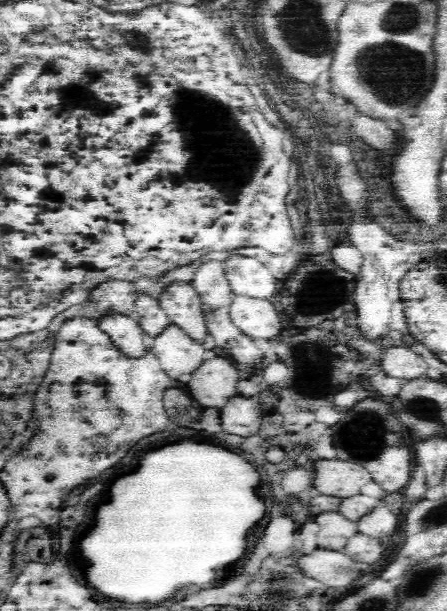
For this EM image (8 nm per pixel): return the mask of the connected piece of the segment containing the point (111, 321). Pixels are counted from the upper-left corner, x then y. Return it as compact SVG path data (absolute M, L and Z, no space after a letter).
M111 310L109 314L99 316L97 324L103 332L111 336L111 340L121 348L123 354L129 354L131 358L139 358L149 350L143 344L145 330L139 326L139 322L133 316Z

